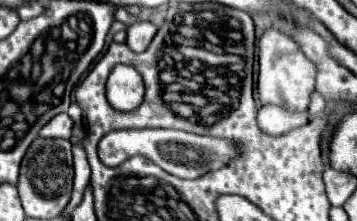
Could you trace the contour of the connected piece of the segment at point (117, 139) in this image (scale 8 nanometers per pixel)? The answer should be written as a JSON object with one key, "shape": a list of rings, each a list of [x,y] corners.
{"shape":[[[140,129],[140,131],[111,131],[105,135],[98,145],[98,156],[102,163],[109,167],[116,167],[126,161],[132,155],[144,155],[150,161],[154,161],[158,167],[168,171],[170,175],[184,177],[184,179],[196,179],[202,177],[208,171],[224,167],[234,155],[236,147],[230,141],[214,139],[214,137],[202,137],[188,131],[176,131],[176,129]]]}

